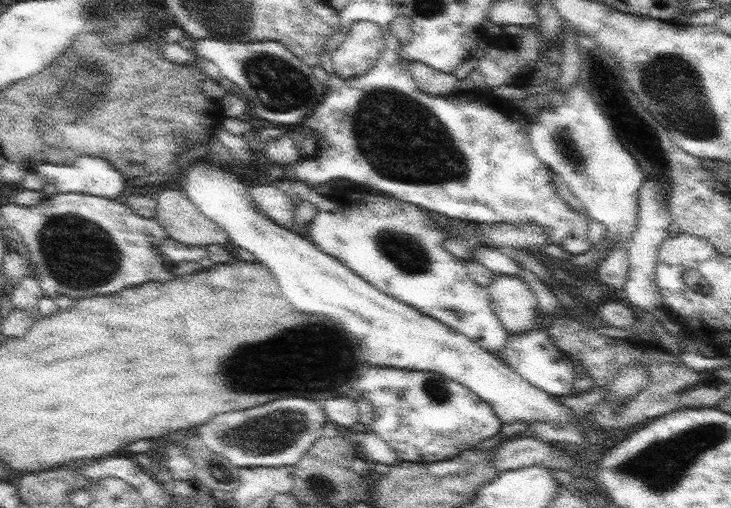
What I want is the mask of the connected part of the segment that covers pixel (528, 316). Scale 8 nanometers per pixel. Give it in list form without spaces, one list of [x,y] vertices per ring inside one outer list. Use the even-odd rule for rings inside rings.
[[[495,276],[488,286],[492,308],[509,336],[538,328],[538,299],[532,287],[521,277]]]

